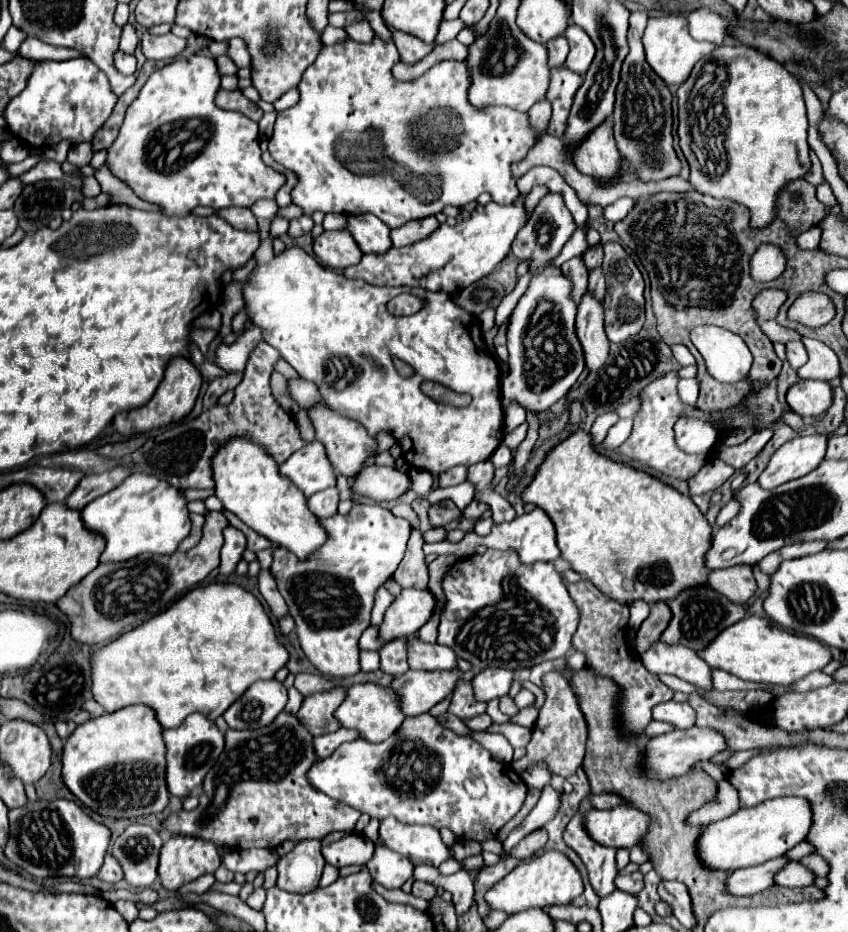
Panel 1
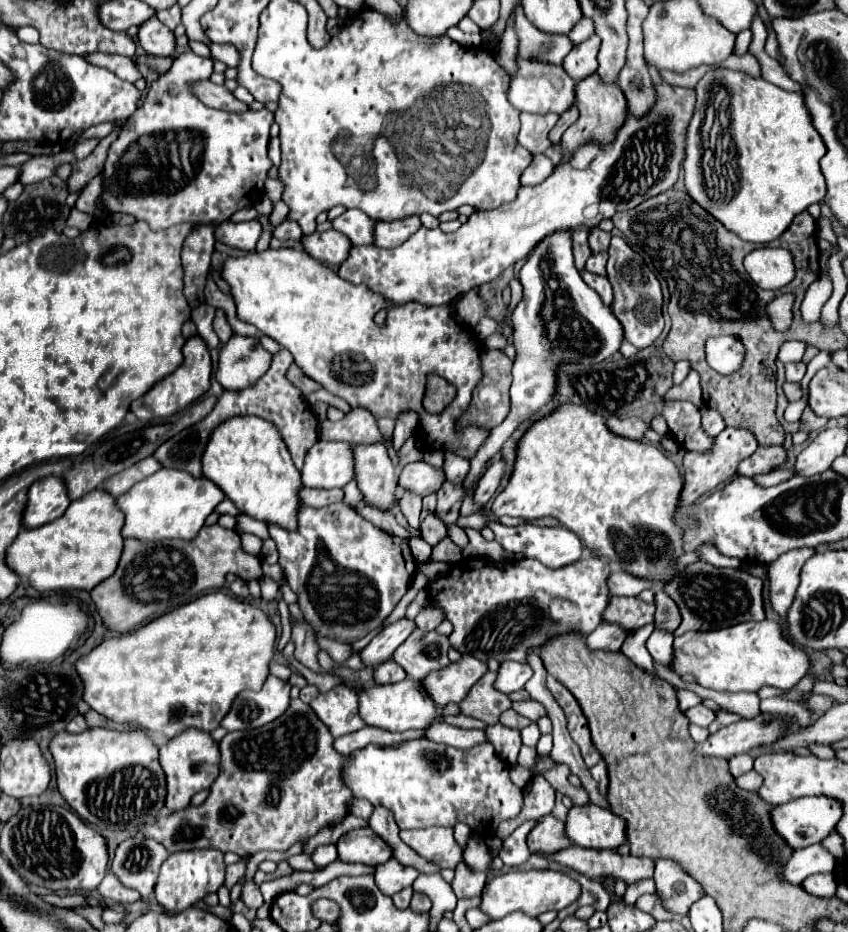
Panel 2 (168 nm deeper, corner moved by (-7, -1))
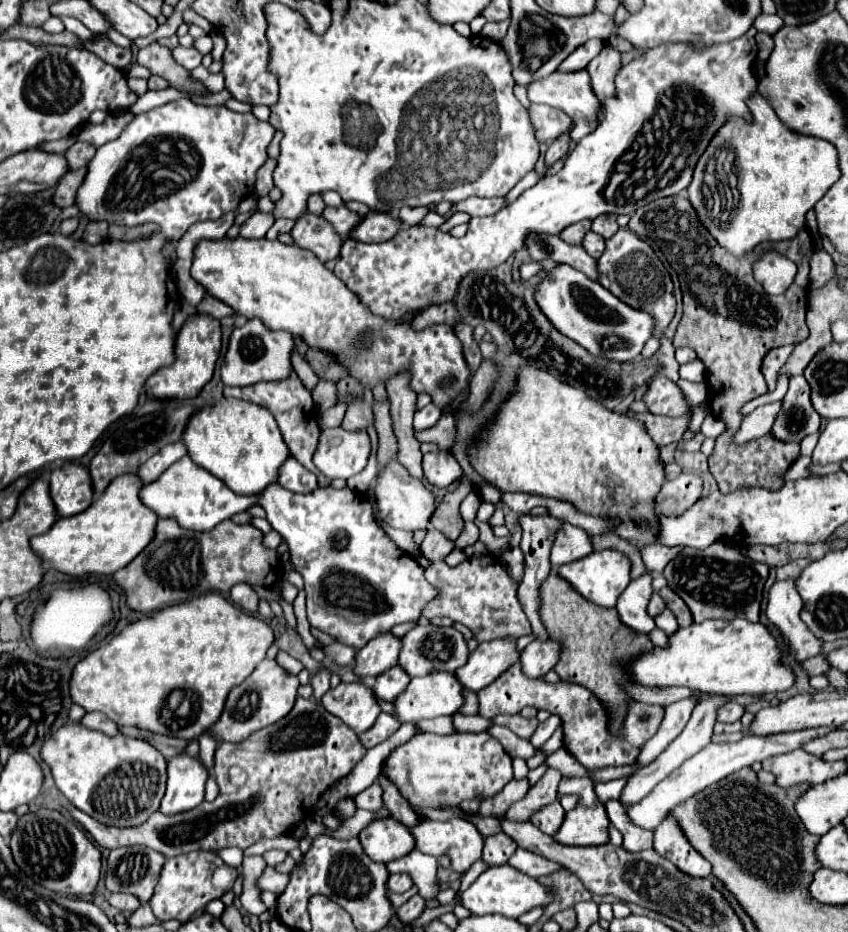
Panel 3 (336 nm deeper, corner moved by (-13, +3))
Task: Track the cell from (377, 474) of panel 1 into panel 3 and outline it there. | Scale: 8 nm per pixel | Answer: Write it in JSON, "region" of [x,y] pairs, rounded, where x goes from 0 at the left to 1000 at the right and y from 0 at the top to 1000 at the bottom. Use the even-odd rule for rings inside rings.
{"region":[[[515,484],[499,488],[499,508],[513,523],[529,523],[532,518],[544,514],[546,503],[532,486]]]}

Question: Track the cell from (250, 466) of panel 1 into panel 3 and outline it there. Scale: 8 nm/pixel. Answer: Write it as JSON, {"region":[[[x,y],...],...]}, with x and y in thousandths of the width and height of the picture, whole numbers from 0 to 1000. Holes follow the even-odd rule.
{"region":[[[261,426],[249,437],[232,439],[218,456],[216,475],[232,499],[263,514],[282,531],[303,531],[317,518],[324,518],[329,501],[341,490],[324,447],[313,437],[270,426]]]}

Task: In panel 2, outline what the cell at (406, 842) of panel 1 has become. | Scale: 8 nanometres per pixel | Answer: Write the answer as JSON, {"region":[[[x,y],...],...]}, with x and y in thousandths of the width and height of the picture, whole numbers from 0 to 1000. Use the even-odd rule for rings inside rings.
{"region":[[[504,887],[473,892],[473,902],[504,924],[513,924],[520,932],[537,932],[546,922],[546,911],[534,900],[532,887]]]}

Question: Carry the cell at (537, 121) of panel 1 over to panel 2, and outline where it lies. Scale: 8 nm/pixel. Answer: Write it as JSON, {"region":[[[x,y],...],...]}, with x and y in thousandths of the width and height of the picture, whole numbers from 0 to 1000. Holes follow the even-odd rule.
{"region":[[[614,121],[614,141],[612,141],[612,153],[621,158],[629,166],[640,164],[645,158],[650,158],[647,141],[657,132],[659,123],[645,121],[645,123],[626,123]]]}

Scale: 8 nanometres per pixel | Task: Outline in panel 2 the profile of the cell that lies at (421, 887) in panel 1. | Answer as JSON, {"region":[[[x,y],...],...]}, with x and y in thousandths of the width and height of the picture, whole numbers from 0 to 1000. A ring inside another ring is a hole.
{"region":[[[487,958],[487,967],[485,967],[485,975],[487,977],[494,977],[494,980],[499,980],[499,977],[506,977],[508,975],[508,965],[501,960],[501,958]]]}

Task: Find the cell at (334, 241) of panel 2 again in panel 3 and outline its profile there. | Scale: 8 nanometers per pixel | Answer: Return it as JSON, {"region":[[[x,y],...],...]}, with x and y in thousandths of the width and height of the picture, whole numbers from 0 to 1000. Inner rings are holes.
{"region":[[[360,229],[355,231],[355,235],[348,237],[343,246],[343,254],[348,263],[369,269],[379,282],[388,278],[397,278],[404,261],[402,254],[393,248],[393,244],[388,244],[383,235],[369,229]]]}

